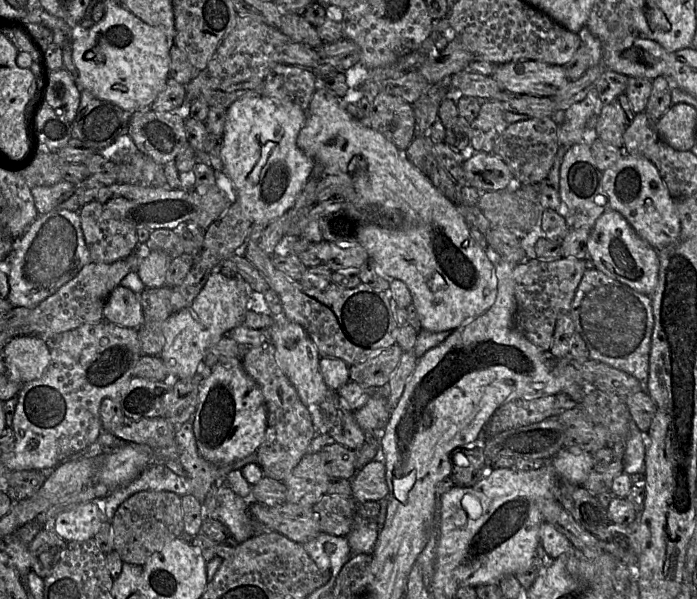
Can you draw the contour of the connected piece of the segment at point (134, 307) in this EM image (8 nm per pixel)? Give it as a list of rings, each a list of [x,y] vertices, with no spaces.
[[[120,284],[107,297],[103,318],[121,327],[138,329],[144,320],[138,295]]]

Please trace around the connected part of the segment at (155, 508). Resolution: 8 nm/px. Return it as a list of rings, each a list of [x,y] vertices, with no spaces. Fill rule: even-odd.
[[[140,491],[127,498],[111,520],[113,550],[123,562],[143,566],[148,558],[171,539],[190,542],[193,536],[184,530],[181,498],[169,491]]]

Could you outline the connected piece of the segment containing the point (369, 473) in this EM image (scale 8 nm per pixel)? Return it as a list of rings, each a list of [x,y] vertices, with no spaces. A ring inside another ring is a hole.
[[[373,460],[359,469],[351,479],[351,489],[357,503],[386,498],[389,489],[384,462]]]

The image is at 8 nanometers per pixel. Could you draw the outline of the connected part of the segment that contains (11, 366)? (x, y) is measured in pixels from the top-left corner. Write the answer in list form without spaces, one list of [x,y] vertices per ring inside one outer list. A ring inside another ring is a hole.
[[[20,335],[7,342],[1,358],[10,379],[25,384],[44,374],[49,366],[51,353],[45,338]]]

